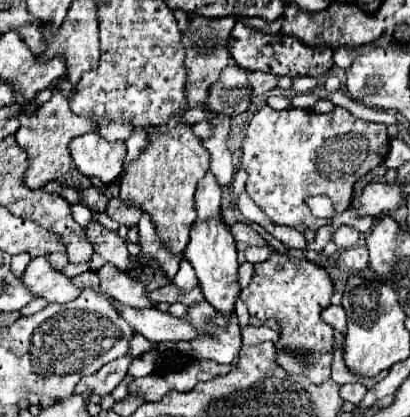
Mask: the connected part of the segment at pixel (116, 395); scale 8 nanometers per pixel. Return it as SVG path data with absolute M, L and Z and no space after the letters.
M126 375L123 381L114 389L114 391L111 393L114 400L121 401L128 395L128 386L131 383L131 381L135 380L133 376Z

